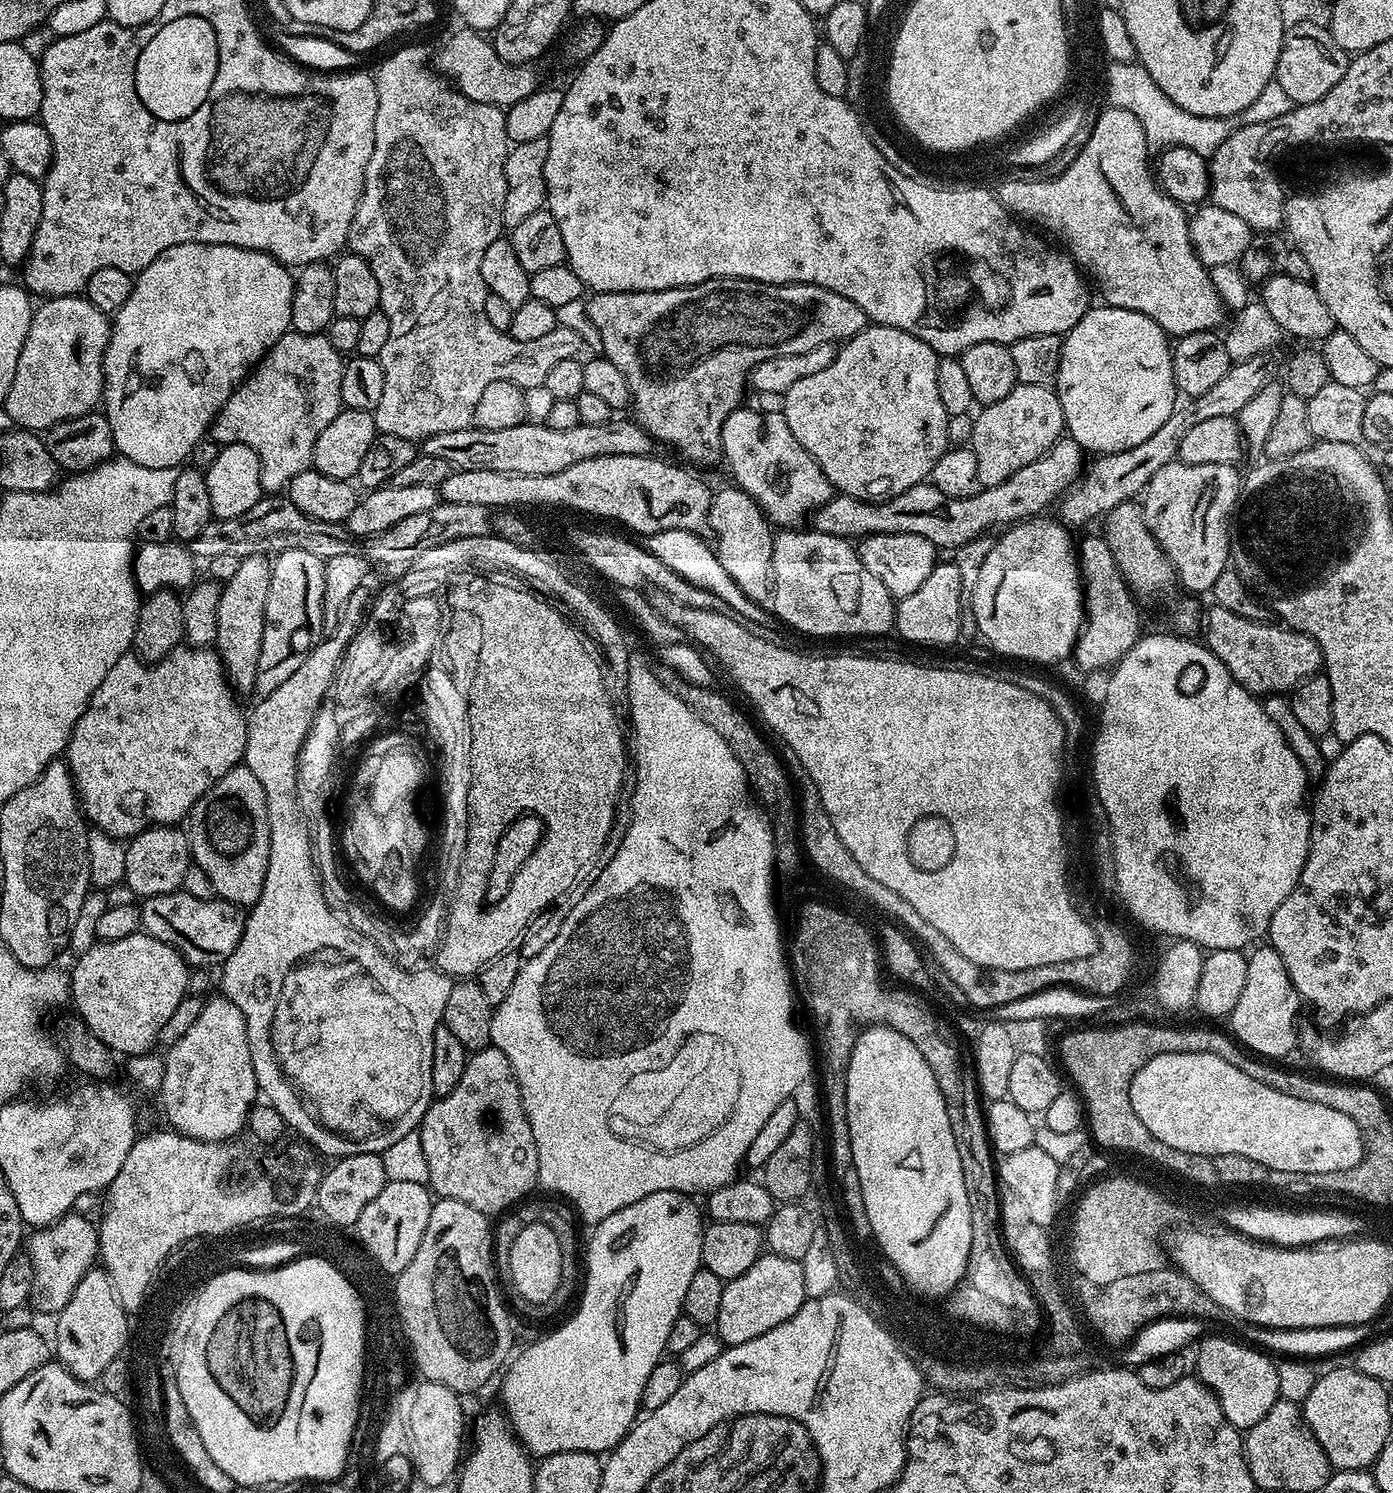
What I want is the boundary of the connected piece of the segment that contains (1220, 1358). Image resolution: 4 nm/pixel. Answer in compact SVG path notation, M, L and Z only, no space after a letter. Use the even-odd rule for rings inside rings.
M1209 1336L1201 1339L1198 1344L1198 1378L1218 1398L1222 1414L1226 1414L1226 1418L1235 1428L1253 1428L1270 1411L1270 1406L1274 1406L1274 1402L1280 1399L1277 1361L1259 1347L1249 1346L1239 1339L1227 1340L1224 1336L1212 1336L1209 1340L1208 1338Z

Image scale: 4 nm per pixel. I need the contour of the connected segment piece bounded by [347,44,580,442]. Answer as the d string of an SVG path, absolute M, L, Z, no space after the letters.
M418 45L400 48L393 56L388 56L377 68L374 68L376 89L378 90L378 114L374 118L374 154L370 154L370 162L366 166L364 193L354 214L354 222L350 226L347 247L351 255L361 256L374 270L374 278L378 278L380 291L379 311L390 318L390 338L386 338L386 346L382 346L379 362L382 374L386 374L386 383L382 390L382 398L375 410L376 431L394 434L398 438L406 438L413 442L422 442L427 436L446 434L450 430L462 430L473 427L474 406L478 406L478 397L482 390L490 386L490 382L514 382L519 388L539 388L543 385L546 374L557 362L566 362L577 355L580 340L572 328L557 326L546 334L546 338L538 338L534 342L518 342L507 332L494 330L486 319L486 298L490 295L486 282L482 282L482 254L486 254L486 246L490 242L501 239L505 231L502 218L502 202L506 202L506 158L510 141L506 134L505 109L495 104L474 102L456 91L449 81L441 78L429 64L430 52Z

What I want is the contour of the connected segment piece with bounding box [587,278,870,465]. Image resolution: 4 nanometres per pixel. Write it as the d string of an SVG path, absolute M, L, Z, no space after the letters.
M722 278L721 280L707 280L694 286L682 286L670 290L654 290L653 292L598 292L587 301L588 320L594 331L600 335L600 344L604 347L603 359L614 362L618 370L622 370L622 378L626 378L626 386L630 386L630 412L637 424L652 437L653 441L669 444L677 448L684 456L697 460L700 464L720 464L722 460L722 422L730 418L735 408L741 407L746 400L744 384L749 383L750 373L758 366L758 362L766 362L766 358L774 358L782 354L806 354L806 350L814 350L814 346L827 344L839 345L841 342L854 338L868 327L870 321L855 302L850 298L842 298L842 294L834 294L834 290L826 290L822 286L813 284L763 284L757 280L735 280Z

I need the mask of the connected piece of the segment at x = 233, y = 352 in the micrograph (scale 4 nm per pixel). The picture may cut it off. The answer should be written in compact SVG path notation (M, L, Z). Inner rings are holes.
M175 244L158 254L158 258L154 258L154 262L150 262L150 266L143 268L135 277L130 298L126 298L126 306L119 308L110 320L108 345L104 351L102 415L110 422L115 451L130 462L138 462L138 466L179 469L191 457L196 443L205 439L206 430L211 429L213 420L230 398L230 394L234 394L236 387L272 349L274 342L278 342L278 338L282 338L285 332L291 329L293 287L293 273L265 252L235 248L229 244Z

